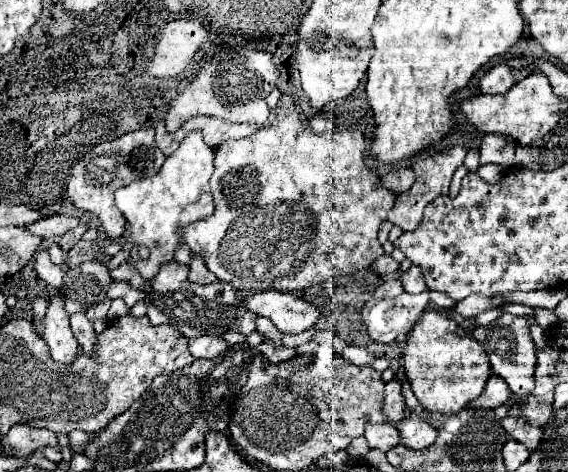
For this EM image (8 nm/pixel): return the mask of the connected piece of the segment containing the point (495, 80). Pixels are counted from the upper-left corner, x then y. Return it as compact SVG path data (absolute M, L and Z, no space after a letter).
M499 63L495 67L491 67L479 81L479 91L481 93L505 93L511 85L515 83L515 77L511 73L511 69L505 63Z

